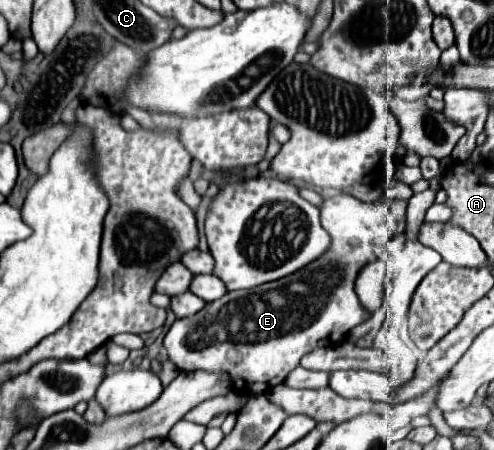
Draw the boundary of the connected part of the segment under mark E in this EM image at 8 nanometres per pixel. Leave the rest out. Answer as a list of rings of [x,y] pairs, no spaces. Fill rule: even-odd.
[[[335,195],[331,199],[325,199],[321,205],[321,225],[331,235],[331,249],[317,261],[309,263],[305,269],[299,269],[297,273],[283,277],[281,281],[273,281],[269,285],[259,285],[257,289],[247,291],[229,291],[221,299],[205,303],[205,307],[185,319],[177,319],[171,329],[165,335],[165,349],[169,353],[169,359],[181,369],[181,371],[225,371],[233,379],[233,389],[241,391],[241,379],[243,383],[259,383],[259,385],[247,385],[249,391],[261,387],[261,391],[271,389],[285,381],[289,371],[293,371],[301,357],[317,347],[339,343],[353,327],[367,321],[371,315],[369,311],[359,303],[359,297],[353,289],[357,273],[363,265],[377,259],[391,237],[405,235],[407,231],[407,201],[399,199],[383,199],[375,203],[359,201],[351,195]]]

